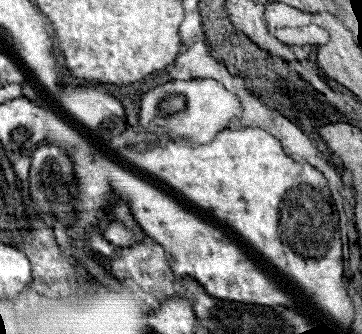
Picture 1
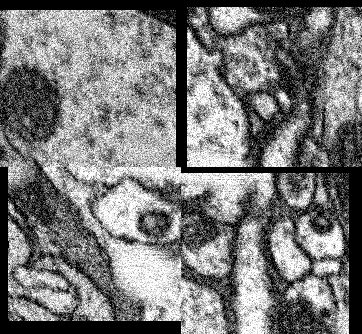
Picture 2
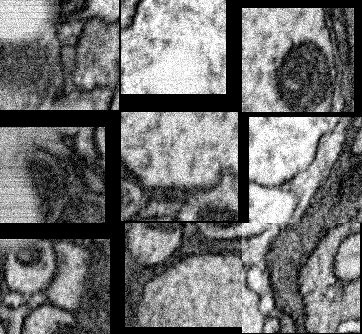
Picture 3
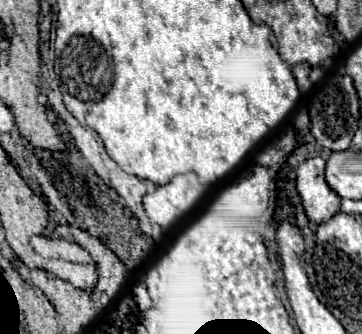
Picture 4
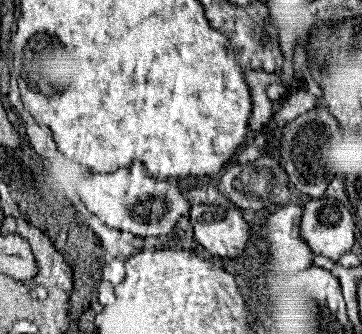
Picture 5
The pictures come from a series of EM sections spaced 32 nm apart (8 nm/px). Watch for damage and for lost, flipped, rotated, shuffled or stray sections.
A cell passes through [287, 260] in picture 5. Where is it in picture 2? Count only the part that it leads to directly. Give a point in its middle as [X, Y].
[293, 262]

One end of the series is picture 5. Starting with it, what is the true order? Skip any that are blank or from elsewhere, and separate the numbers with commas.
5, 3, 4, 1, 2

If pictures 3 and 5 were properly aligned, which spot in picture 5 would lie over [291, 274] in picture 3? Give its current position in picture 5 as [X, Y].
[79, 271]

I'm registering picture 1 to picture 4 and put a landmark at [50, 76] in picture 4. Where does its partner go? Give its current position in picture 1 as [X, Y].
[341, 205]

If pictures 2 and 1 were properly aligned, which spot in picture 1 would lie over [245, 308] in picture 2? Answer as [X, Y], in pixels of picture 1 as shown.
[46, 65]

